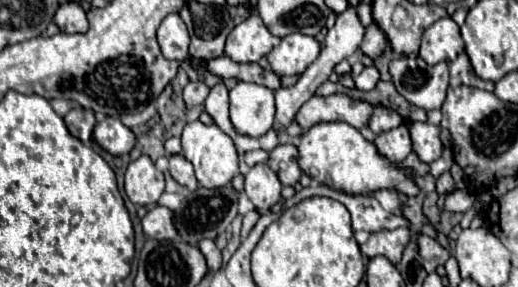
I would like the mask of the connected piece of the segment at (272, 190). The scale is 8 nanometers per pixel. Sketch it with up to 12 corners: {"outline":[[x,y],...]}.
{"outline":[[267,163],[245,173],[245,195],[261,211],[281,201],[281,183]]}

